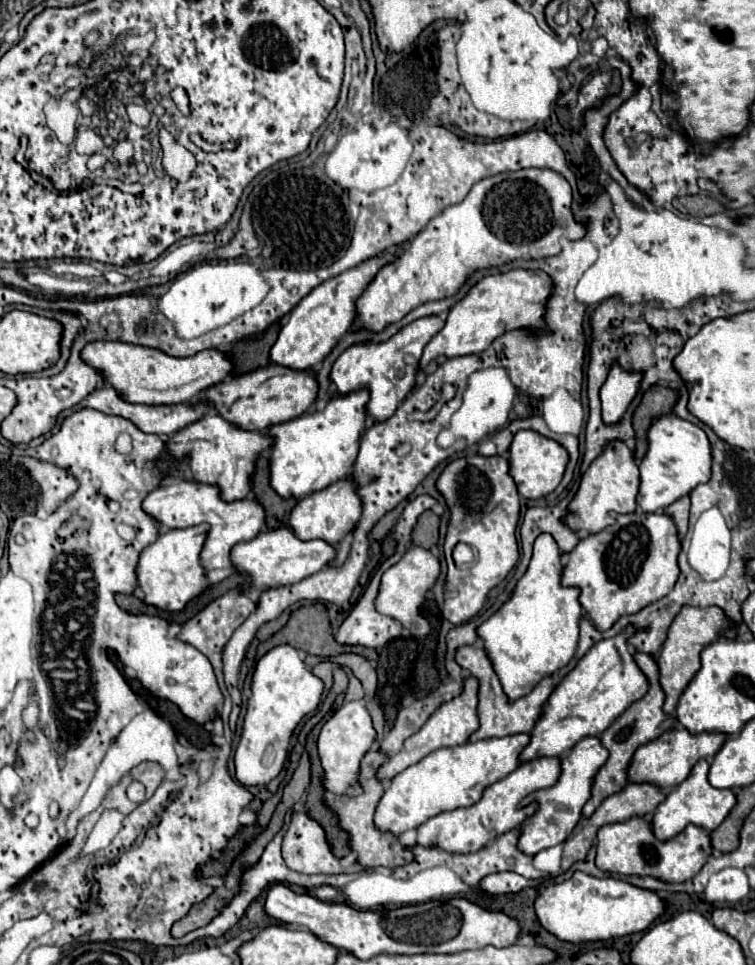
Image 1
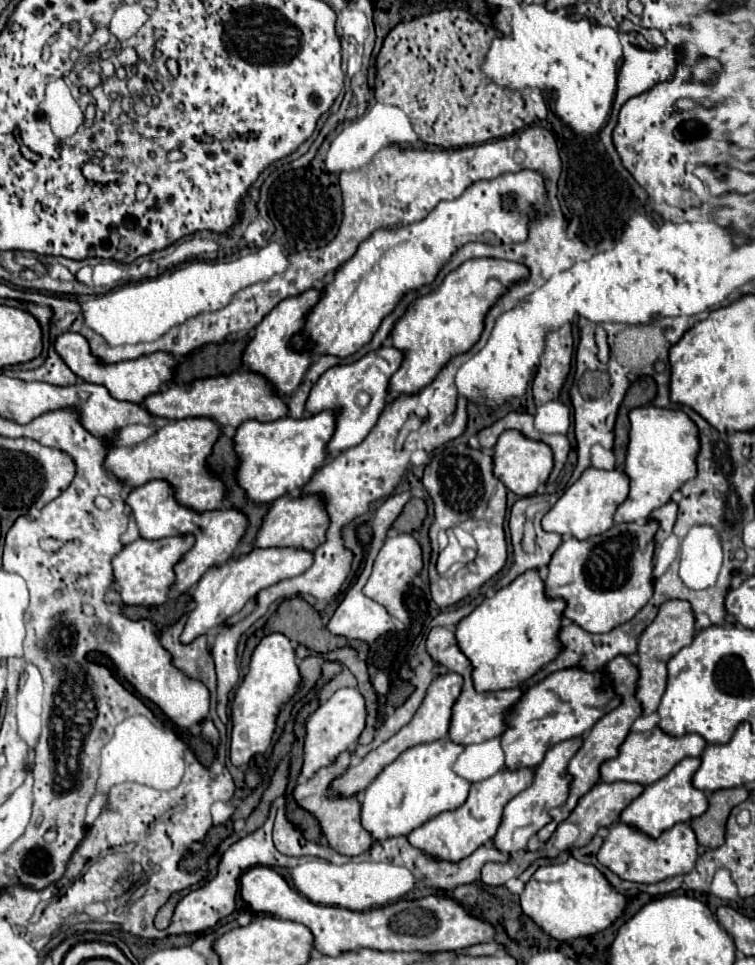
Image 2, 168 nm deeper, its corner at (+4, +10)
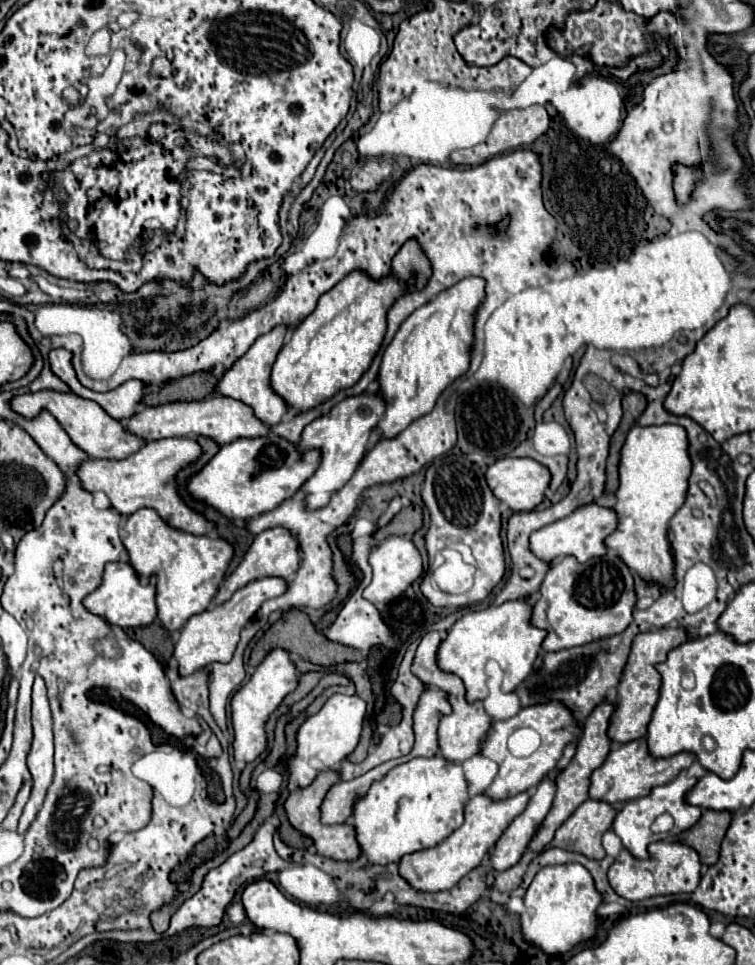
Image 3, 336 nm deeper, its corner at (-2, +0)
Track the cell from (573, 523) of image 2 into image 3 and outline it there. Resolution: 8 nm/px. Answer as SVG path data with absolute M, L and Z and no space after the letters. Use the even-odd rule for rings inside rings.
M587 503L583 507L577 507L571 515L565 519L559 519L557 523L551 523L547 527L541 527L531 535L531 551L543 559L543 561L557 561L565 555L577 557L579 563L585 563L591 557L603 557L607 553L605 539L617 529L617 513L613 509L597 507L595 503Z

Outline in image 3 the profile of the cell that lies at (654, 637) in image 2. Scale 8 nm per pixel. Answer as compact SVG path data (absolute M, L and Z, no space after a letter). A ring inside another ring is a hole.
M661 627L657 631L641 633L633 641L633 649L627 661L627 667L623 671L623 679L617 689L617 699L615 699L615 713L611 717L609 725L609 737L615 743L627 743L633 739L641 739L647 735L647 727L651 723L653 709L659 699L659 689L661 689L661 673L655 669L657 663L665 661L667 653L673 647L679 647L689 639L687 631L683 627L671 629L671 627Z

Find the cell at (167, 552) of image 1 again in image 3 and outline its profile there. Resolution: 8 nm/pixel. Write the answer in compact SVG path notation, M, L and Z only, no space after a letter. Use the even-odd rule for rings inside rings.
M109 563L105 567L105 573L103 573L103 583L83 599L83 605L101 615L107 623L115 623L123 629L129 629L129 627L145 627L149 623L155 621L157 617L157 603L153 603L153 579L149 579L147 585L143 585L139 579L137 579L137 571L133 571L133 565L131 563Z

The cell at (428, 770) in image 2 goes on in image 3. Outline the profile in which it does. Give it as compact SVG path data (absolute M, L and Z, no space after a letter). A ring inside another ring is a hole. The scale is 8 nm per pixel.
M441 755L415 757L393 767L355 803L353 827L357 829L363 855L369 863L387 865L407 853L437 845L465 821L467 799L467 783L461 765Z

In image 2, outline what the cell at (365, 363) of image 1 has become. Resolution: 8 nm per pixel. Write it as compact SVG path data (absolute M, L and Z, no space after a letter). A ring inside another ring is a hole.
M383 345L377 351L355 361L353 365L337 365L337 367L331 367L325 375L321 375L321 379L317 381L317 385L313 387L313 391L305 403L305 409L311 415L321 413L321 411L335 411L335 433L333 433L331 441L327 443L327 455L347 451L347 449L359 445L367 437L367 433L373 429L375 421L379 419L379 415L385 407L389 379L399 369L401 361L403 361L403 353L399 349L395 349L391 345ZM361 393L369 395L367 405L359 403L357 397Z

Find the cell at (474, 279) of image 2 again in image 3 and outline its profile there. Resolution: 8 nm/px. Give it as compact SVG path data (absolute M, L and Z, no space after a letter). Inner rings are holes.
M461 279L453 287L441 291L435 299L419 307L405 319L385 349L379 367L379 391L387 403L385 415L377 423L383 437L395 437L411 421L427 415L437 397L457 377L469 369L469 347L473 347L473 311L485 299L485 279Z

